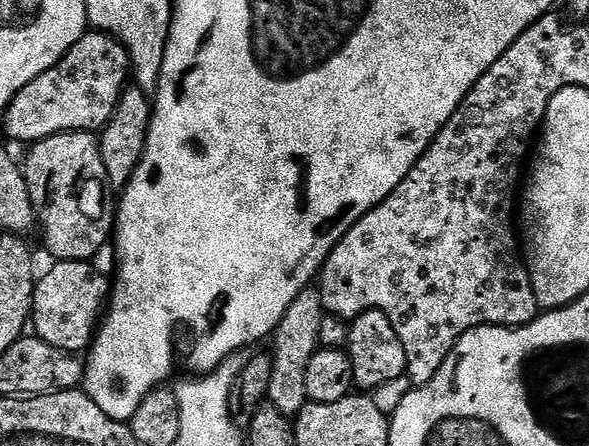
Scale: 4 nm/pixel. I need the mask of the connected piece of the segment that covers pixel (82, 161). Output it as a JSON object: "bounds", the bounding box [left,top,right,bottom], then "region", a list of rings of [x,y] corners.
{"bounds":[22,131,114,261],"region":[[[73,131],[42,139],[29,149],[22,172],[36,212],[38,233],[40,229],[49,255],[56,261],[91,261],[114,233],[110,205],[108,209],[110,186],[99,140],[91,132]]]}

